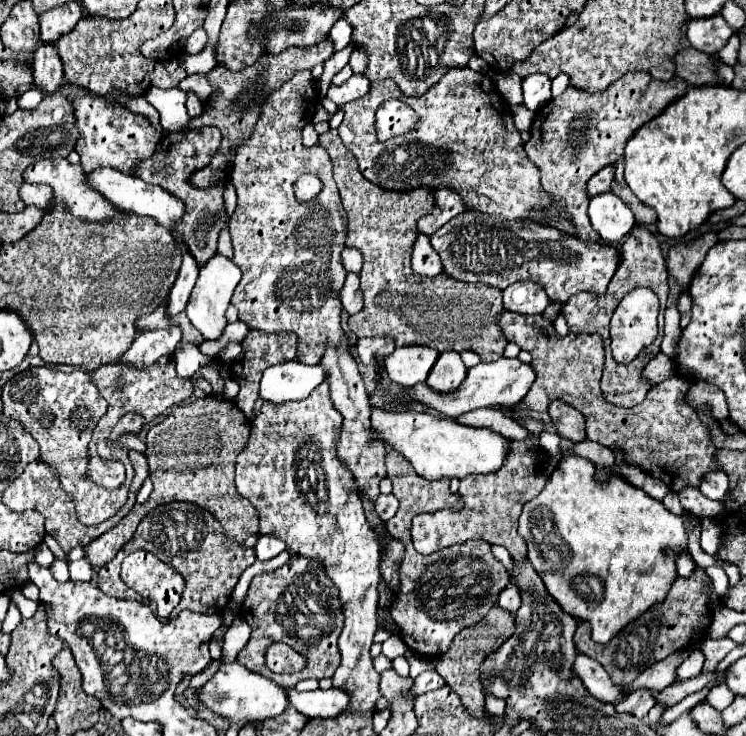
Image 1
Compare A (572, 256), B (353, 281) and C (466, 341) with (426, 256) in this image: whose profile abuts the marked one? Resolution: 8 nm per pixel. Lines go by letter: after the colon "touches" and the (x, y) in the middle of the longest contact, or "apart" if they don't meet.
A: touches (437, 254)
B: apart
C: touches (412, 266)

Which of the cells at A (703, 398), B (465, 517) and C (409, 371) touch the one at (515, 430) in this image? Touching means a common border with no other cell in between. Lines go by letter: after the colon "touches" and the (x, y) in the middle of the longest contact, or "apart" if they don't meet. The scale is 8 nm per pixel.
A: apart
B: touches (523, 428)
C: apart

